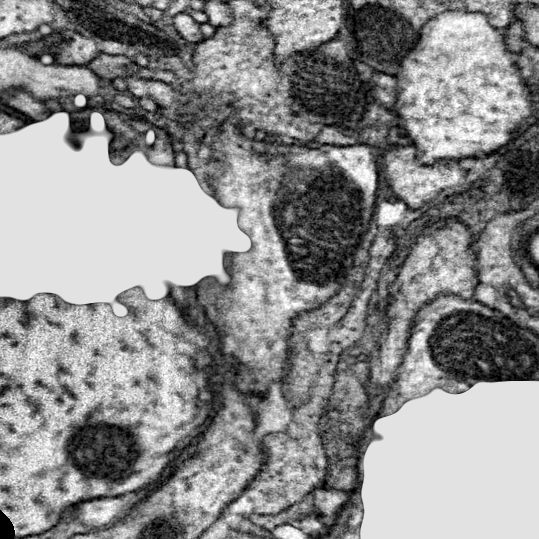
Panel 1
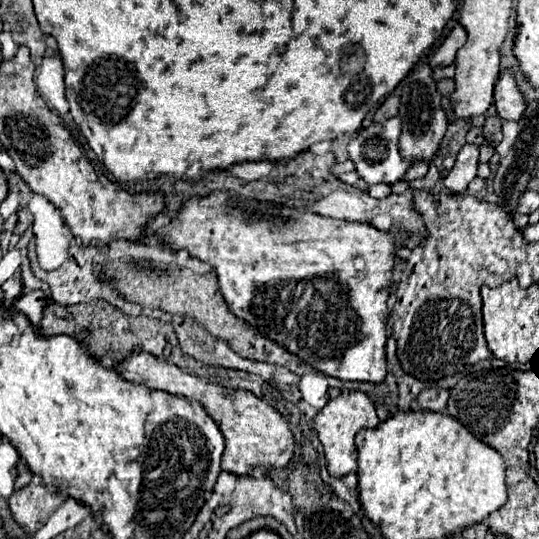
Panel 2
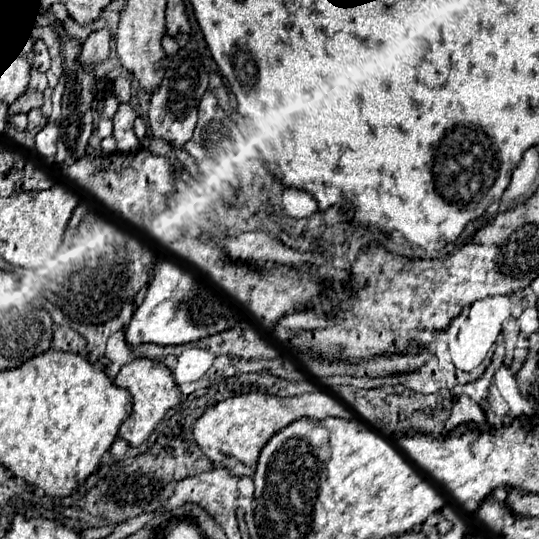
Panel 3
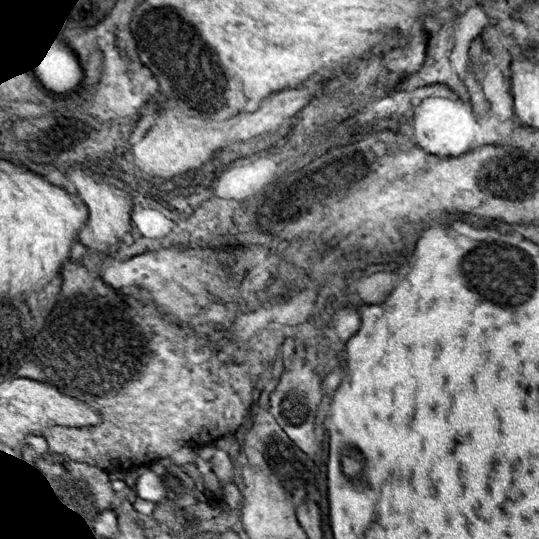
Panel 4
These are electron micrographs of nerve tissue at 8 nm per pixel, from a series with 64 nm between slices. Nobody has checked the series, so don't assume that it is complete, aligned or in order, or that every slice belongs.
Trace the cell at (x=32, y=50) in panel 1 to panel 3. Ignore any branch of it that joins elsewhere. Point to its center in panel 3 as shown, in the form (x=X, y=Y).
(x=95, y=47)

